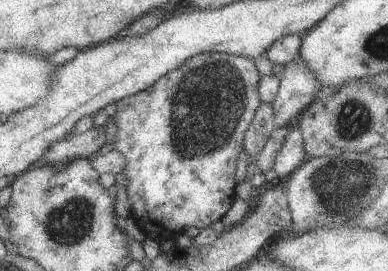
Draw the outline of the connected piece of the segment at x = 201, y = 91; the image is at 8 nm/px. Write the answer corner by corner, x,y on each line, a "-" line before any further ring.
210,52
196,55
182,63
181,67
170,71
164,77
160,77
148,89
140,91
132,96
120,99
116,103
117,109
112,120
118,132
115,136
114,149
122,155
125,161
124,175
127,178
126,193
131,203
131,217
135,219
136,225
146,233
152,240
160,243
162,241
173,240
179,234
183,234
186,227
196,227
199,230
209,227
212,223
222,220
222,218
230,211
234,205
234,199
237,197
236,189
236,161
238,155
244,150
244,134
248,131
252,120
254,119
256,110
261,105
258,92
258,83
260,83
261,74
256,68
255,61
252,58
236,56
233,54
222,54
219,52

